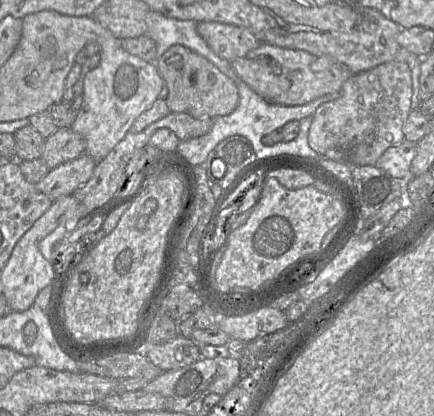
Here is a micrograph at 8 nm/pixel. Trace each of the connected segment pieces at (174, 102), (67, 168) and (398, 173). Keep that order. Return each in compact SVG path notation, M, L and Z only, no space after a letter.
M173 45L156 61L156 65L168 88L165 101L171 112L187 113L195 118L216 118L232 113L238 106L239 91L234 81L192 50Z
M87 153L50 169L50 171L35 184L36 188L56 200L62 196L71 195L85 184L93 174L96 162Z
M405 140L388 148L378 159L376 166L391 177L406 181L411 176L411 163L417 153L417 142Z

